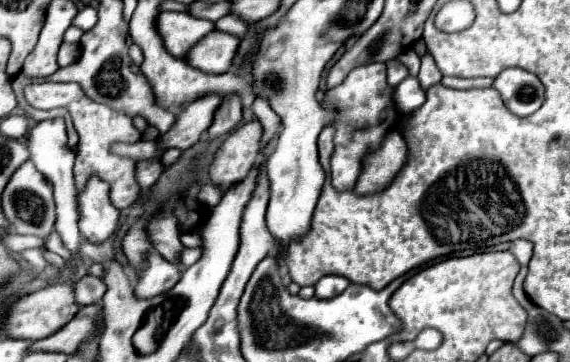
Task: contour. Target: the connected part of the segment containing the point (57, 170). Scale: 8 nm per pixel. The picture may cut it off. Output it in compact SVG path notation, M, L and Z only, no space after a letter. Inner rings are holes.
M61 118L53 120L41 120L37 122L29 134L27 134L27 150L31 162L39 168L41 174L53 184L55 188L55 202L57 202L57 222L55 230L61 234L61 240L65 246L75 254L79 246L79 230L77 230L77 220L79 220L79 210L77 210L77 188L75 188L75 178L73 178L73 162L75 154L67 146L67 132L65 132L65 122Z

